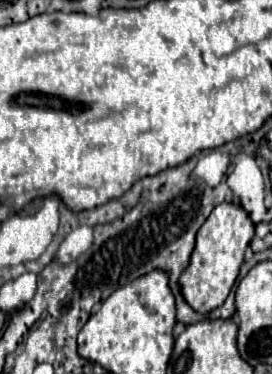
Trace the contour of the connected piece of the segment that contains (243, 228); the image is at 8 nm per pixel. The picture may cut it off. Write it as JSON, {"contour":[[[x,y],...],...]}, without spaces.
{"contour":[[[222,202],[212,210],[212,214],[206,218],[206,222],[200,226],[196,234],[196,246],[192,250],[192,258],[184,268],[184,274],[180,274],[178,282],[180,292],[192,310],[196,310],[198,314],[208,314],[224,304],[226,296],[230,294],[238,278],[244,252],[252,236],[254,236],[254,224],[244,208]]]}

